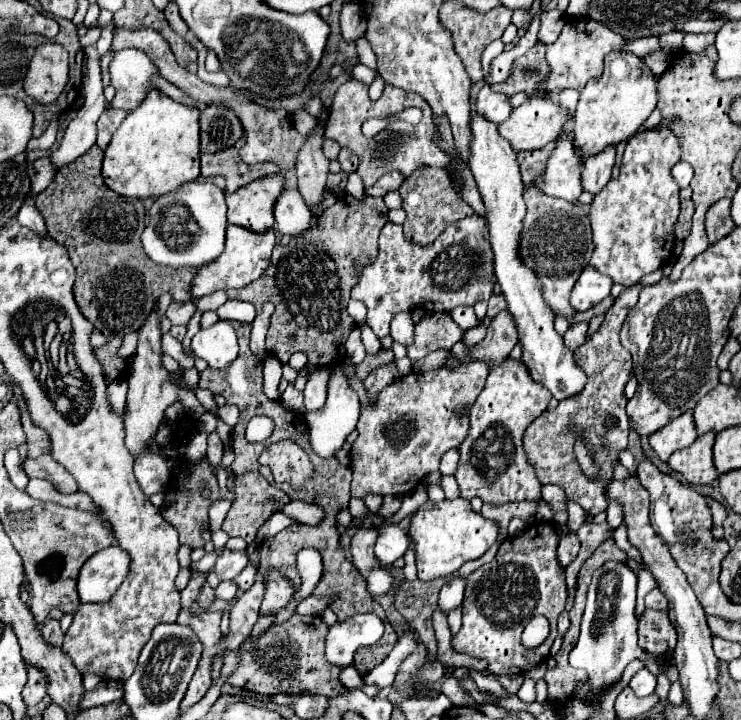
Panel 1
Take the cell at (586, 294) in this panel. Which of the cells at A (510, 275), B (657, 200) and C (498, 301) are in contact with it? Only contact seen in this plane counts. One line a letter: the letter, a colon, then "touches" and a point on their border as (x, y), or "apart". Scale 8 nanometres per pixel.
A: apart
B: touches (601, 272)
C: apart

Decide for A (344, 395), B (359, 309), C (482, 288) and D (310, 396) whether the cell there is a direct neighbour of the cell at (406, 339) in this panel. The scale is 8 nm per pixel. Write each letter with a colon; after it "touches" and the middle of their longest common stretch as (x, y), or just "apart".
A: apart
B: apart
C: touches (393, 318)
D: apart

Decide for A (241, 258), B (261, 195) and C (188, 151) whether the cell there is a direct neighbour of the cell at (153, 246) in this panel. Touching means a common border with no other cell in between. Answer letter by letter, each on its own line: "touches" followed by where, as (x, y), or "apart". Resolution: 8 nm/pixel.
A: touches (221, 253)
B: touches (226, 208)
C: touches (177, 188)

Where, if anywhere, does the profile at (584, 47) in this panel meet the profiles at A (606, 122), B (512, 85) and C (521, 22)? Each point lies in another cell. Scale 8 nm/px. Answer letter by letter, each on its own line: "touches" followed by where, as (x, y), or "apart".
A: touches (602, 68)
B: touches (542, 78)
C: apart

